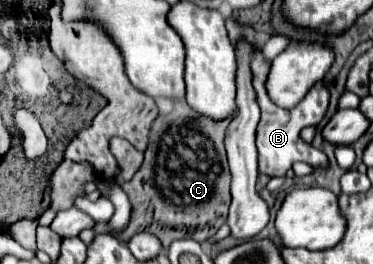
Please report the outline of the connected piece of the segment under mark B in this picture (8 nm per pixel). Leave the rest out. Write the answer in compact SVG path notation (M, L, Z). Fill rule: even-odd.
M257 45L257 53L251 61L251 69L253 69L253 87L257 91L257 103L261 107L261 119L259 119L259 125L257 125L257 135L255 135L255 145L257 145L257 151L259 151L259 173L265 173L269 177L283 177L291 165L295 161L305 161L309 163L311 167L325 167L329 161L327 161L327 155L321 151L321 149L315 149L311 147L309 143L305 143L301 137L299 137L299 131L307 125L315 125L323 119L325 111L327 111L327 105L329 105L329 91L327 87L323 85L323 81L317 81L309 93L303 97L303 101L299 105L295 105L293 109L281 109L277 107L269 97L267 97L267 91L265 91L265 77L269 73L269 65L265 63L263 55L261 55L261 49Z

